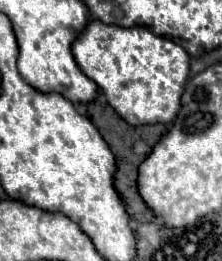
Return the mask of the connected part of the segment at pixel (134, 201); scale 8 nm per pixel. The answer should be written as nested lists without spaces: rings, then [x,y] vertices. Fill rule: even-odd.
[[[103,94],[87,104],[87,114],[89,114],[89,120],[99,128],[99,132],[103,134],[103,138],[107,140],[107,144],[111,146],[115,158],[117,158],[117,174],[115,174],[115,188],[119,190],[123,202],[127,200],[127,206],[131,208],[129,214],[133,220],[137,222],[151,222],[155,216],[151,212],[149,206],[143,204],[143,198],[139,196],[139,190],[137,190],[137,184],[135,184],[135,192],[133,192],[133,160],[135,160],[135,180],[137,180],[137,168],[139,164],[149,156],[149,150],[161,140],[161,136],[167,132],[167,126],[163,124],[157,124],[157,126],[131,126],[127,124],[111,106],[109,102],[103,98]],[[135,148],[135,150],[133,150]],[[139,204],[139,206],[137,206]]]

